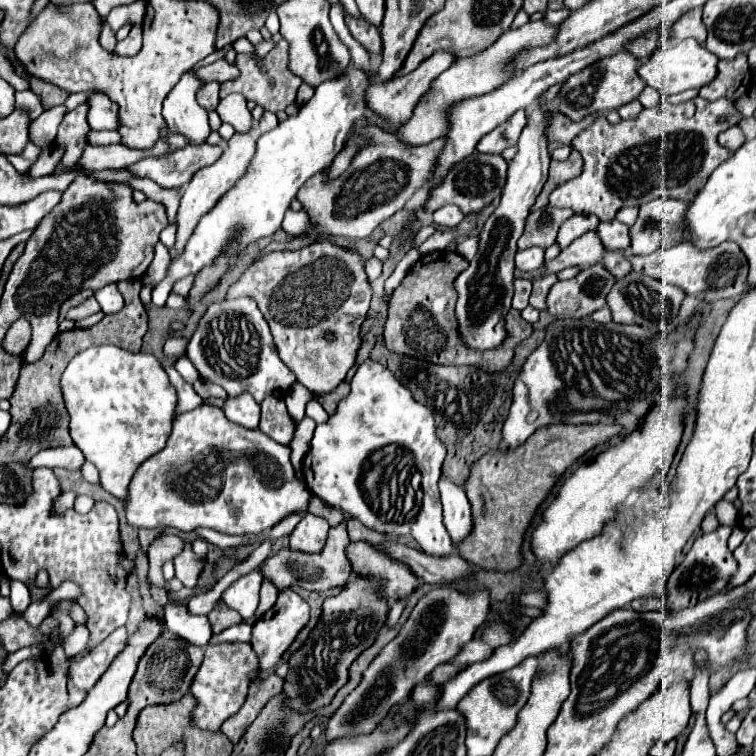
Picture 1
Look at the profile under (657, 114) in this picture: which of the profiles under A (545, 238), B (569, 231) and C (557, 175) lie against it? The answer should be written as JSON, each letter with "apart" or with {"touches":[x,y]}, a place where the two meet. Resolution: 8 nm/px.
{"A":{"touches":[563,207]},"B":{"touches":[590,213]},"C":{"touches":[572,177]}}

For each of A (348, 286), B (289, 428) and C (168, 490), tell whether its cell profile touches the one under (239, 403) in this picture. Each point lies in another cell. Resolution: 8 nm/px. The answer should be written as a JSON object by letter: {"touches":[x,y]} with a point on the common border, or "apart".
{"A":"apart","B":{"touches":[260,416]},"C":{"touches":[232,421]}}

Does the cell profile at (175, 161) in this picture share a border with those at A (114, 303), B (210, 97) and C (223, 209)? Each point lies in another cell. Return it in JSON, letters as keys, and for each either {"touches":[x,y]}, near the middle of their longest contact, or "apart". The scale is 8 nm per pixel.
{"A":"apart","B":"apart","C":"apart"}

